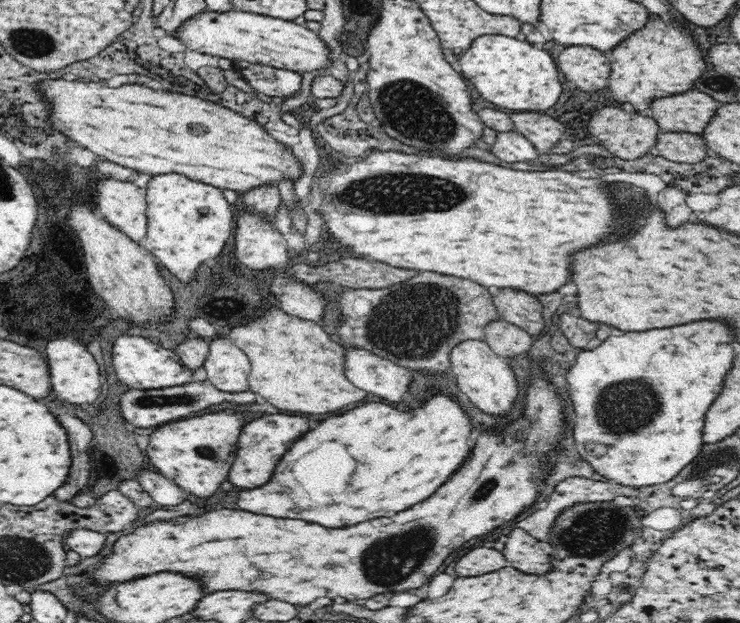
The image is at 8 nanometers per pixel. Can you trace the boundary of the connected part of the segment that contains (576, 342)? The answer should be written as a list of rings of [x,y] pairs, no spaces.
[[[563,313],[559,316],[558,328],[573,347],[586,349],[596,343],[597,322],[573,316],[571,313]]]

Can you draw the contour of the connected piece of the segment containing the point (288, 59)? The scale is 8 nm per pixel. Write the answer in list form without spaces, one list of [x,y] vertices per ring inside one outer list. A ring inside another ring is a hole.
[[[208,8],[186,19],[176,30],[177,38],[187,49],[202,54],[280,67],[302,74],[306,71],[329,69],[328,47],[316,31],[294,21],[285,21],[270,15],[232,9],[228,12]]]

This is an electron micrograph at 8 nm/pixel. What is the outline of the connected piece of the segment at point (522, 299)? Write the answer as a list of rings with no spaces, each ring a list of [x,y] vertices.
[[[502,288],[493,297],[493,303],[500,319],[526,330],[534,338],[542,335],[548,328],[543,320],[542,303],[528,292]]]

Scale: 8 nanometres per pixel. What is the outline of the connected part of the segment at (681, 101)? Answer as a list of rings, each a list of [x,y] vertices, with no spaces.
[[[692,88],[652,99],[648,113],[658,123],[660,131],[702,135],[720,105],[712,96]]]

